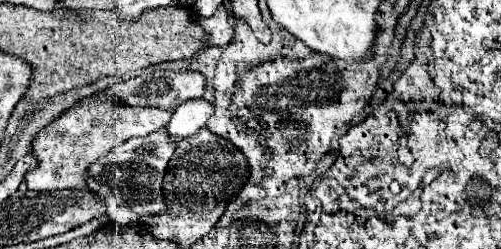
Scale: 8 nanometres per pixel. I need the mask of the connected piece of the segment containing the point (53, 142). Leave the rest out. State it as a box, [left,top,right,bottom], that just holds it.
[25,95,171,191]

